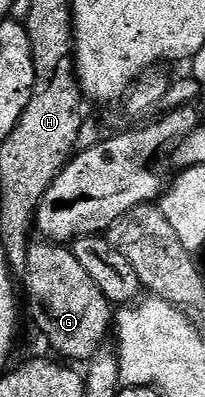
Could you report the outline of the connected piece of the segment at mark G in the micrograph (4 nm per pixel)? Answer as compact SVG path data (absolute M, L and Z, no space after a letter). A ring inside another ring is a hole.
M54 242L32 243L27 249L27 300L39 332L60 352L60 357L90 361L99 355L107 335L113 332L112 301L97 290L97 282L77 262L70 247Z

